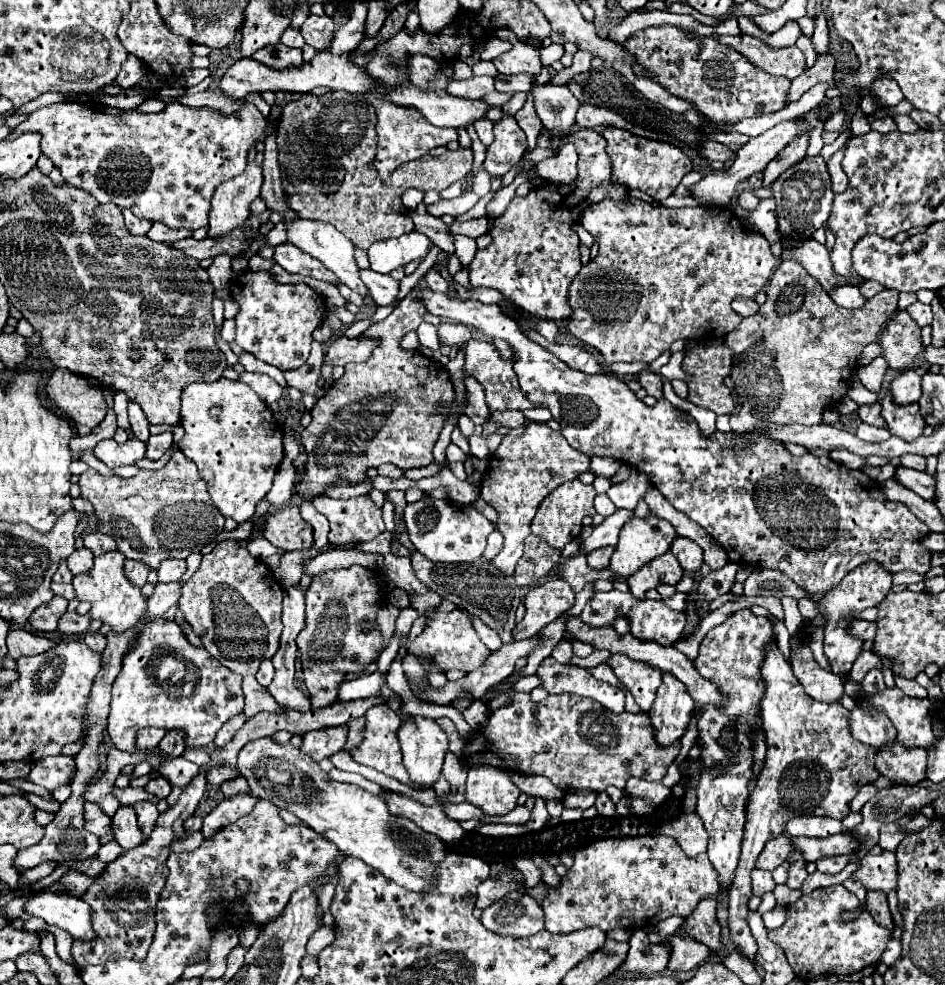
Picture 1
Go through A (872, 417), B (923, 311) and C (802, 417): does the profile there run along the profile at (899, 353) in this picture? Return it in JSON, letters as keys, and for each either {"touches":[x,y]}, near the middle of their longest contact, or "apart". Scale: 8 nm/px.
{"A":"apart","B":{"touches":[913,319]},"C":{"touches":[885,324]}}

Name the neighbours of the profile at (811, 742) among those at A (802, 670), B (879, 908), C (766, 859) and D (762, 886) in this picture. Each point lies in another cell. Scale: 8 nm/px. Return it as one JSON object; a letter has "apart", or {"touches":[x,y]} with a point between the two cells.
{"A":{"touches":[806,691]},"B":"apart","C":{"touches":[764,845]},"D":{"touches":[751,881]}}

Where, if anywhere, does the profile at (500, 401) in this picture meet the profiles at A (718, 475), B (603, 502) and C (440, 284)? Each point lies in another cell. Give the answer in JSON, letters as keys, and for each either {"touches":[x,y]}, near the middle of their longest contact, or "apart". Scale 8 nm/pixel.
{"A":{"touches":[518,383]},"B":"apart","C":"apart"}

